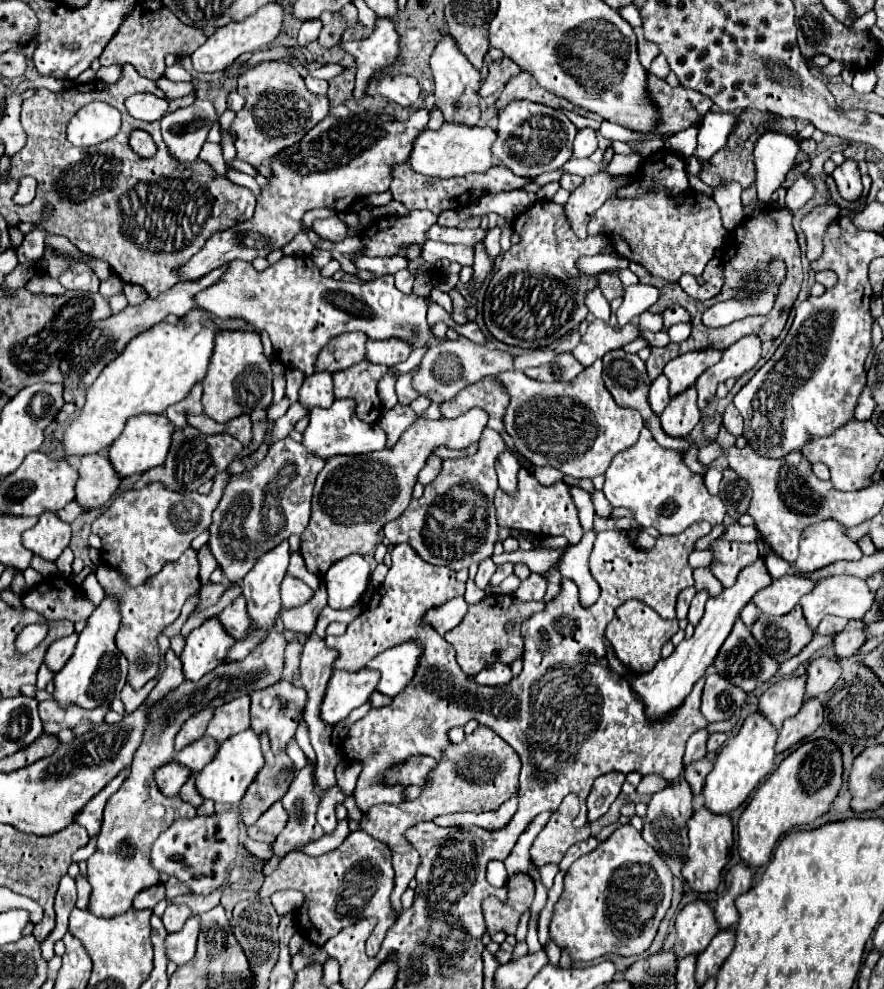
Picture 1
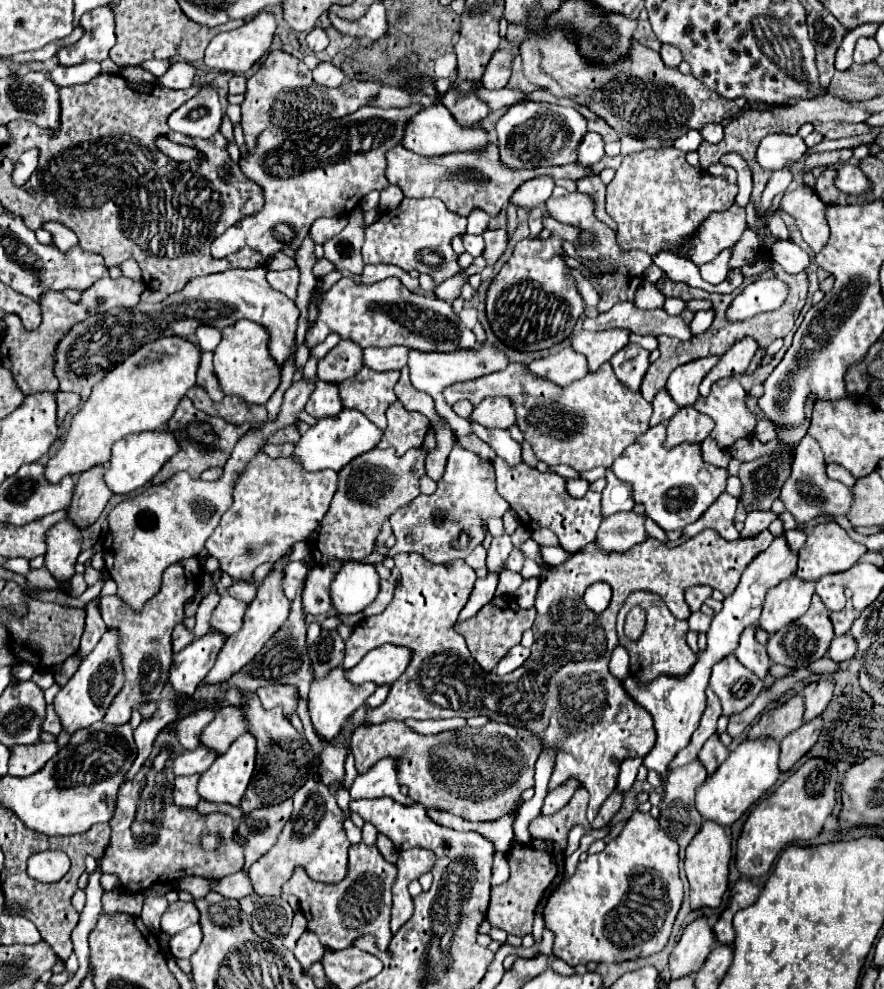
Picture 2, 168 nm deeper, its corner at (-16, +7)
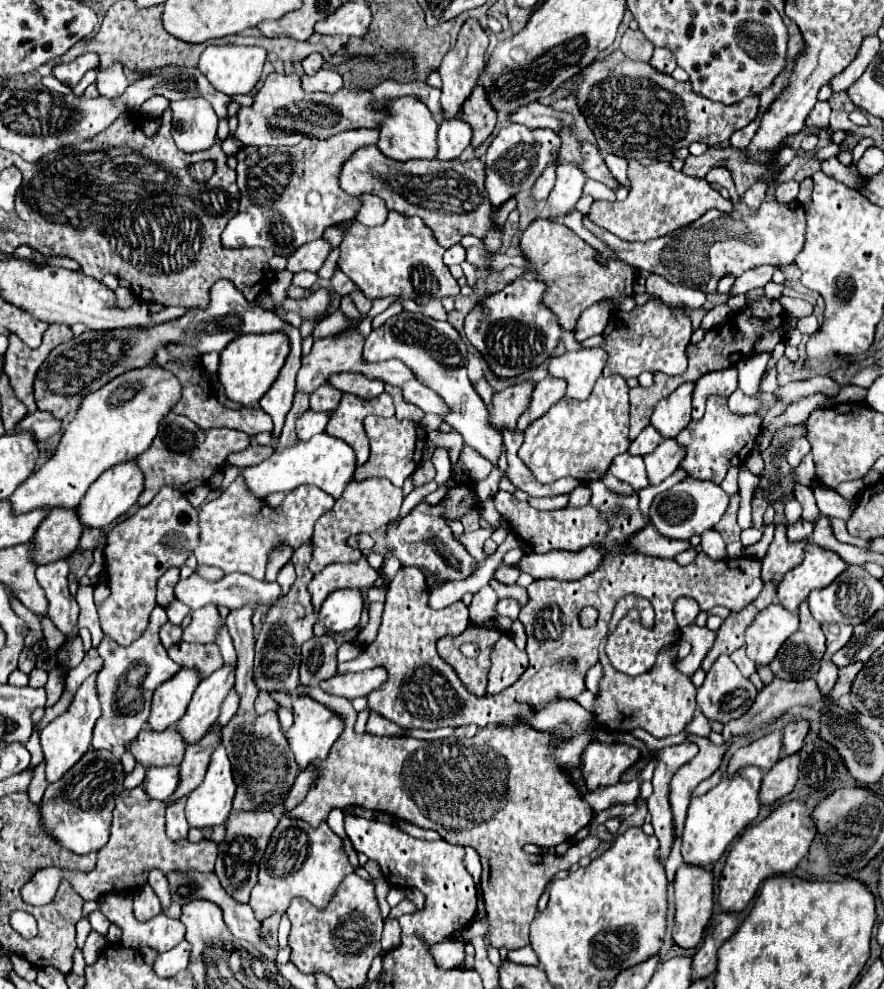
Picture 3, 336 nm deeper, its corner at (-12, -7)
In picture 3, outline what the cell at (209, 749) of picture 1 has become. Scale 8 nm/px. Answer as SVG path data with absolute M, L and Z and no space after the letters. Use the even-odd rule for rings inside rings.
M176 766L150 768L144 772L142 786L150 798L166 800L178 786L178 768Z

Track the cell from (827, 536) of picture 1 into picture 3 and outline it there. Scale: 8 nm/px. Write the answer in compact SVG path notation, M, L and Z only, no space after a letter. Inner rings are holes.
M810 542L806 546L804 562L792 568L788 574L784 574L784 578L780 580L776 590L776 600L786 610L796 612L800 602L804 602L812 590L828 586L844 570L846 562L838 554Z

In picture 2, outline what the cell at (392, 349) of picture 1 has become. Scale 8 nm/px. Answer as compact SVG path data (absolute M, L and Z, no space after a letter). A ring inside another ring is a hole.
M388 346L388 348L366 348L364 350L364 366L386 372L386 370L400 370L408 362L410 348L404 346Z

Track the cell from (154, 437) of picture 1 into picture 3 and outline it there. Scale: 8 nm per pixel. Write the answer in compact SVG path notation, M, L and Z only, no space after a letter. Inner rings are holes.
M122 462L110 470L106 470L84 494L78 506L78 516L84 528L104 528L112 524L118 516L126 514L132 504L136 504L140 490L144 490L144 474L136 466L136 462Z

